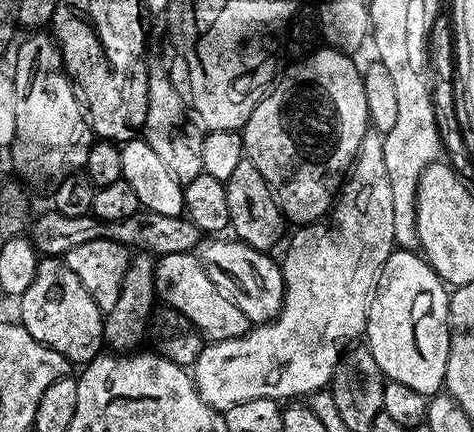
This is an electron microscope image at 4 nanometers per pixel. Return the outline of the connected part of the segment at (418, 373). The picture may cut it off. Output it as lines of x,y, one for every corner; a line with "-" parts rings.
396,249
385,261
371,303
367,306
365,346
373,353
373,361
377,361
388,380
401,381
401,385
409,385
409,389
417,389
417,393
428,397
434,396
444,386
443,378
451,348
449,291
422,254
411,249

